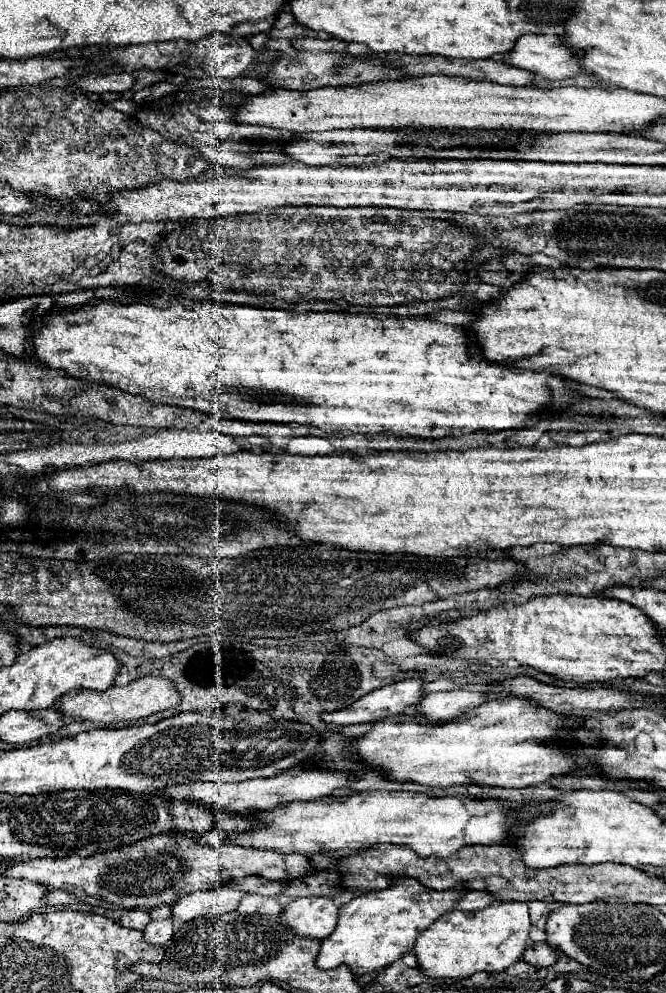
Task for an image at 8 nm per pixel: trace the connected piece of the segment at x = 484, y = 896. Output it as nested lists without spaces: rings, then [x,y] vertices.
[[[467,891],[463,899],[457,901],[455,909],[463,909],[463,911],[477,911],[477,909],[485,909],[487,905],[495,903],[495,899],[489,893],[483,891]]]

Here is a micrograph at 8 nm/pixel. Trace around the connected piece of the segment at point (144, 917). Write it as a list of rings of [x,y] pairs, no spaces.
[[[131,909],[131,911],[127,911],[127,913],[119,919],[119,923],[121,923],[123,927],[137,929],[137,931],[143,931],[149,921],[151,921],[149,913],[147,913],[147,911],[141,911],[141,909]]]

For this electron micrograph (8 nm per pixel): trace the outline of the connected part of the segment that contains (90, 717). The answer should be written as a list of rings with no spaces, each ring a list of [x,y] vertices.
[[[147,675],[147,677],[131,681],[125,687],[111,687],[107,691],[71,689],[69,693],[65,693],[65,697],[61,697],[61,701],[57,701],[57,709],[65,717],[73,717],[73,719],[79,719],[79,721],[113,725],[113,723],[119,723],[119,721],[135,721],[135,719],[141,719],[141,717],[149,717],[153,713],[175,707],[179,701],[181,701],[181,697],[179,697],[177,689],[173,687],[173,683],[169,683],[169,679]]]

